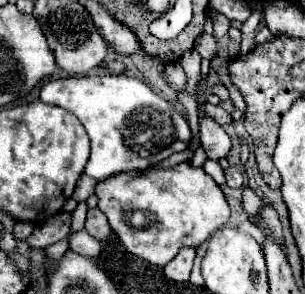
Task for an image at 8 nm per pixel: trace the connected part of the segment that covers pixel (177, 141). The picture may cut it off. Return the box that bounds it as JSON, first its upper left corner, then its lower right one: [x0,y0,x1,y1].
[40,75,190,181]

